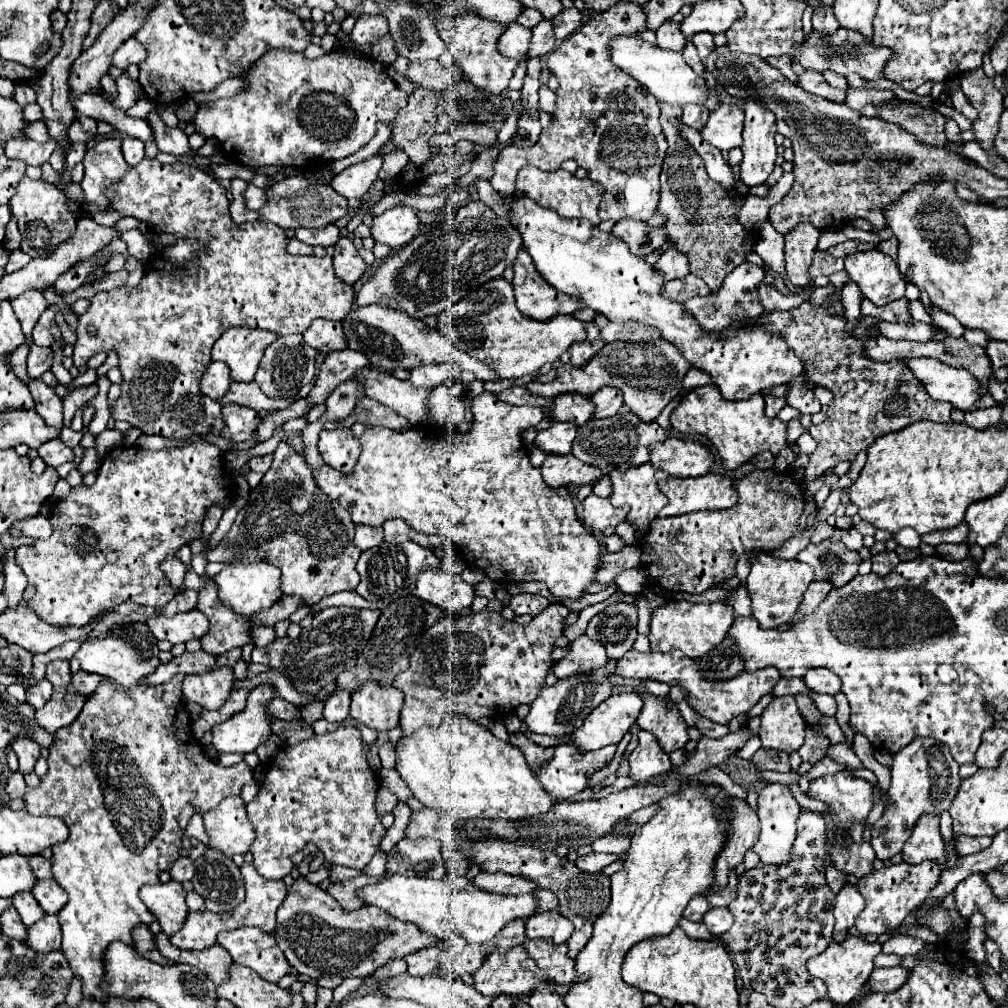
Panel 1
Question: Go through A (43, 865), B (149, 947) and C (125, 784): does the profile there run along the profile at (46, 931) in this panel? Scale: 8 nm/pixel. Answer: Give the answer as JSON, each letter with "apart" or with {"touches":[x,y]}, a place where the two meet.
{"A":"apart","B":"apart","C":{"touches":[61,931]}}

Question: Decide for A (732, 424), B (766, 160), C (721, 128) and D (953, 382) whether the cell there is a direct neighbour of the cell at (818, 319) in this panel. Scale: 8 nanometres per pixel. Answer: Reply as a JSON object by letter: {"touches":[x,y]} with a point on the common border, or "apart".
{"A":"apart","B":"apart","C":"apart","D":{"touches":[923,386]}}

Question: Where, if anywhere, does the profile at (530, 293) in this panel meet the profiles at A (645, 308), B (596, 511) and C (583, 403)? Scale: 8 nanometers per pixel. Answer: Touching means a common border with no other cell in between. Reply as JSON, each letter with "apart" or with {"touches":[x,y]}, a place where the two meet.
{"A":{"touches":[548,282]},"B":"apart","C":"apart"}

